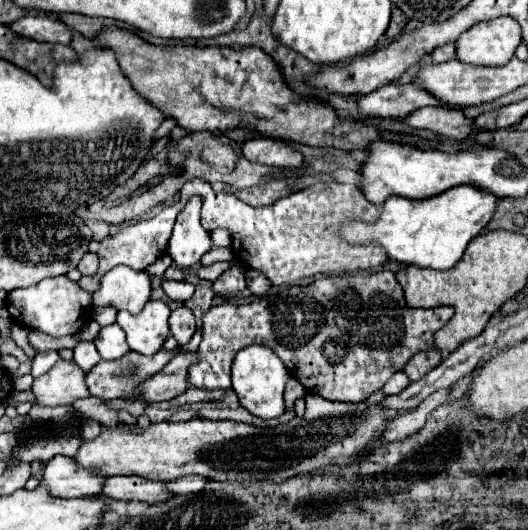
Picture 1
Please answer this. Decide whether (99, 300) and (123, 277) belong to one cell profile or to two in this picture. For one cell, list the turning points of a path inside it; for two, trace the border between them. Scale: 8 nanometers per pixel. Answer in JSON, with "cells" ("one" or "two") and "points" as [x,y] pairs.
{"cells":"one","points":[[121,277]]}

